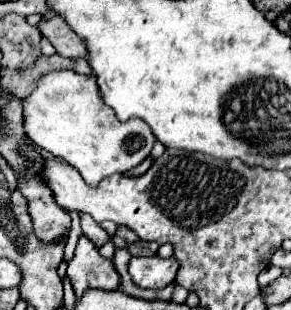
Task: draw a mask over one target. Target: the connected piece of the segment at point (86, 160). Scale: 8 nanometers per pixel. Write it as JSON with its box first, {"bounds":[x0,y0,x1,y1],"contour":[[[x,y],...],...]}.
{"bounds":[23,71,155,185],"contour":[[[73,71],[49,73],[39,81],[35,91],[23,99],[23,107],[29,139],[41,149],[63,157],[89,185],[99,185],[113,173],[127,173],[137,167],[149,157],[155,143],[155,135],[145,121],[129,119],[121,123],[115,117],[113,109],[101,101],[97,77],[93,75]]]}

